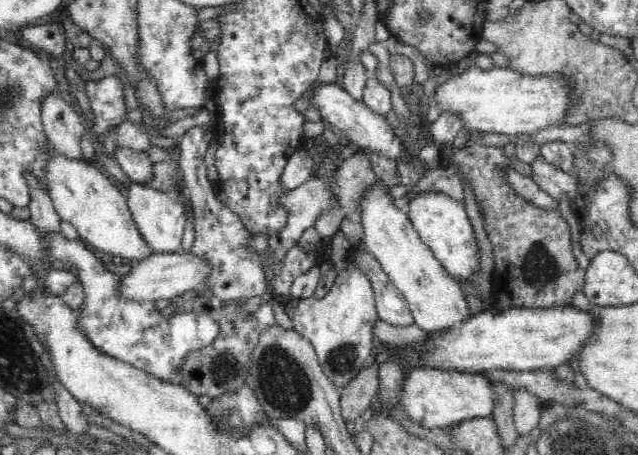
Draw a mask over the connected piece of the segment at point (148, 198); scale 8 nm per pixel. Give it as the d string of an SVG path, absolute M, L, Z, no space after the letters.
M133 183L133 186L128 188L126 202L139 227L139 233L153 249L153 253L165 254L181 251L181 238L183 238L186 220L184 204L177 202L169 193L153 190L151 187L142 186L141 183Z

